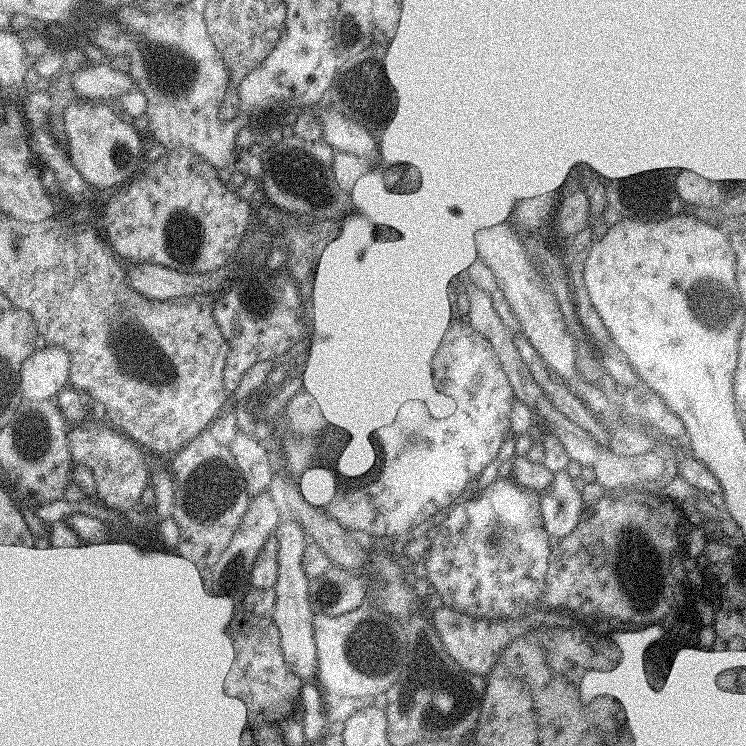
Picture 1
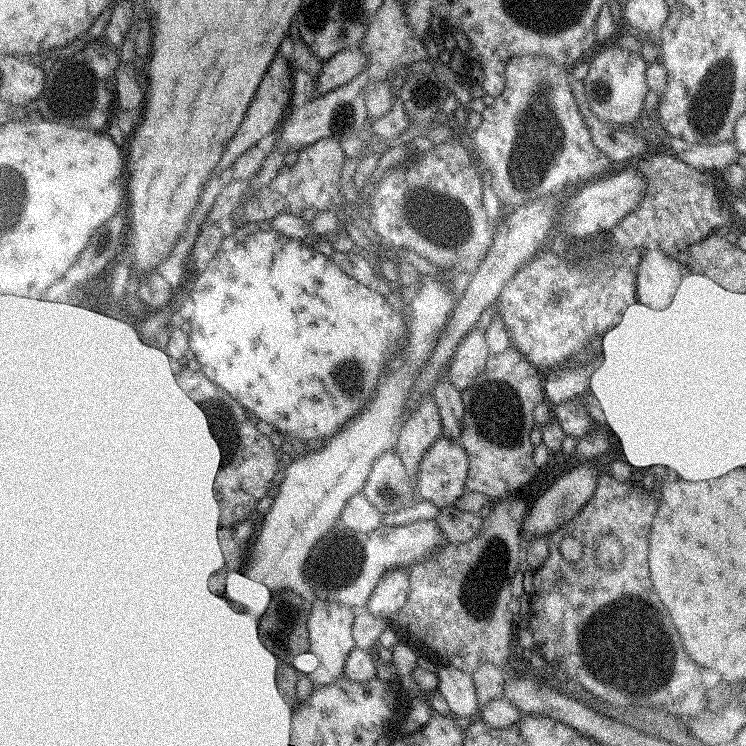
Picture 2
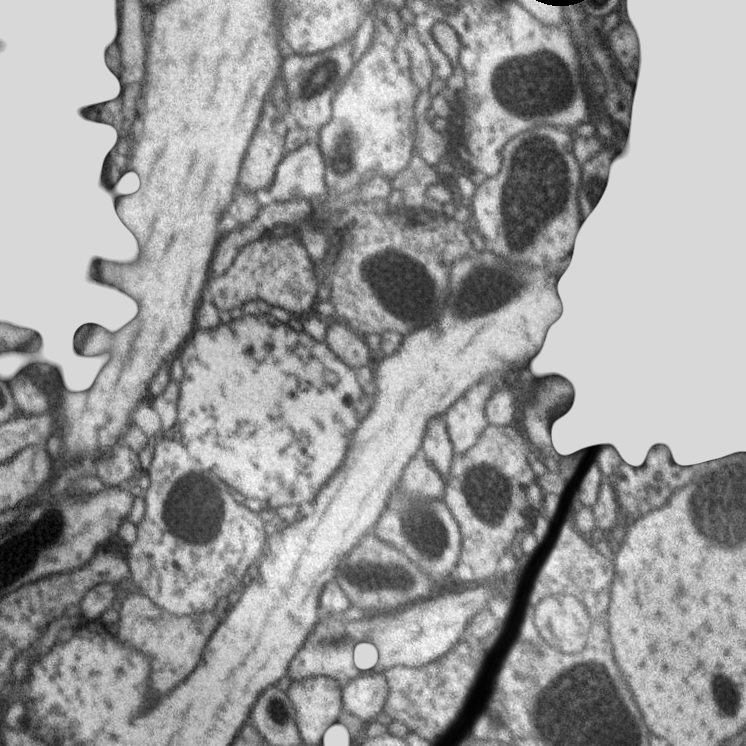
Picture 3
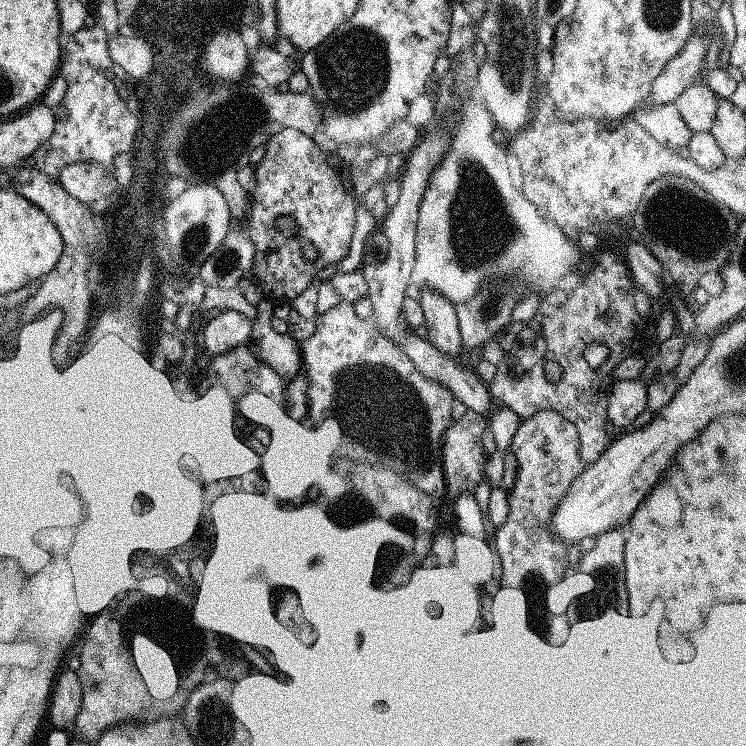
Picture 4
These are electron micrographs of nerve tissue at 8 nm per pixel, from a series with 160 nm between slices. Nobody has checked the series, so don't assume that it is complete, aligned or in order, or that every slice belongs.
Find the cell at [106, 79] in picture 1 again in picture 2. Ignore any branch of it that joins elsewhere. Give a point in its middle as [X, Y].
[647, 11]

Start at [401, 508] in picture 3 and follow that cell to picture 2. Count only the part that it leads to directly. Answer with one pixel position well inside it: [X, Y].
[442, 472]

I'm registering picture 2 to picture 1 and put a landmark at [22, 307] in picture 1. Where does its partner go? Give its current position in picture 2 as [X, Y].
[693, 242]

